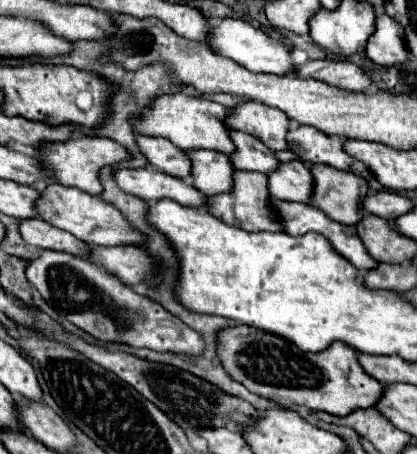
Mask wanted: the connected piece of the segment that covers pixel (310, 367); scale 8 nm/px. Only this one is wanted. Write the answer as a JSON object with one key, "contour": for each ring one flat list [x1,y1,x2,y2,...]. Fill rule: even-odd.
{"contour":[[242,324,220,330,216,340,216,352,224,370,250,392,268,398,282,408,300,404,310,410,346,416,356,408,374,406,380,398,382,384,362,370,354,348,344,342,334,342,322,352,302,352,296,344,284,340,282,336]]}

